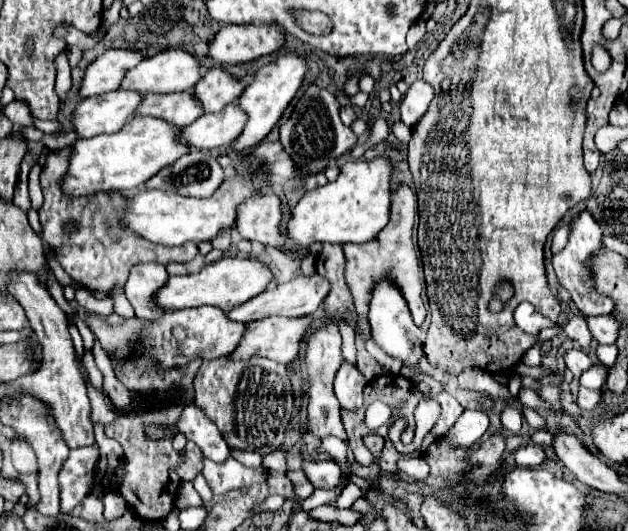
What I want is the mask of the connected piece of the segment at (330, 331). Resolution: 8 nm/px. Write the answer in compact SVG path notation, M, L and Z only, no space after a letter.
M327 324L323 330L315 332L309 338L309 348L307 348L307 356L305 356L305 364L307 364L307 420L309 420L309 430L317 436L323 438L327 434L333 434L341 440L347 440L345 428L341 424L341 406L337 402L337 398L333 396L333 378L337 374L337 368L341 366L343 358L341 358L341 334L337 324Z

